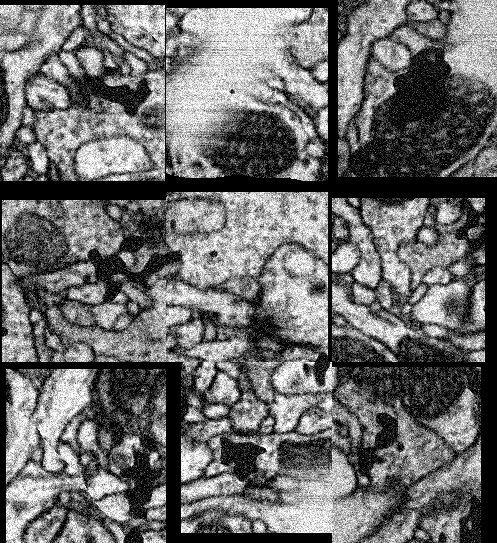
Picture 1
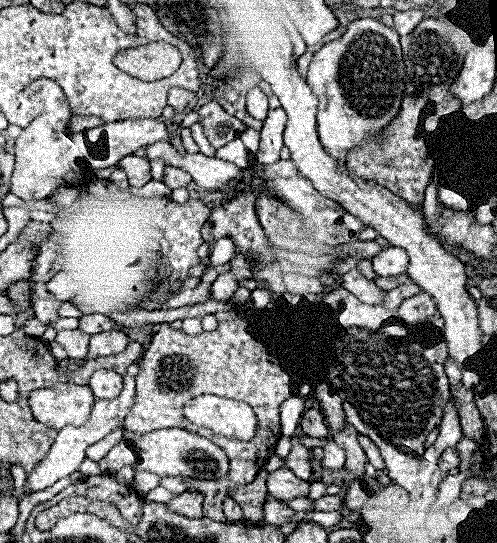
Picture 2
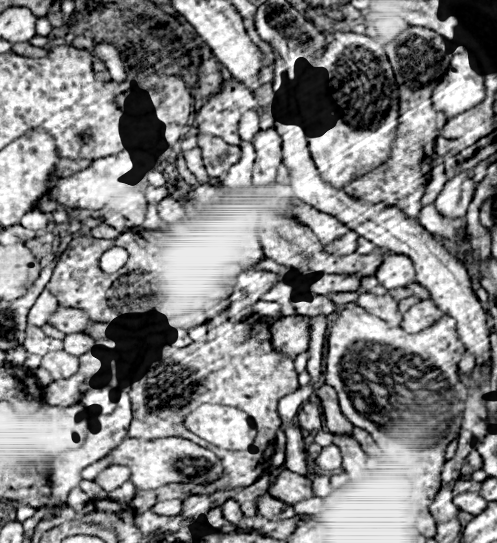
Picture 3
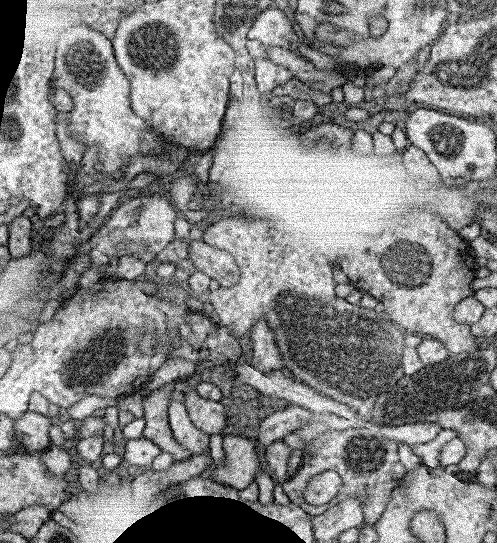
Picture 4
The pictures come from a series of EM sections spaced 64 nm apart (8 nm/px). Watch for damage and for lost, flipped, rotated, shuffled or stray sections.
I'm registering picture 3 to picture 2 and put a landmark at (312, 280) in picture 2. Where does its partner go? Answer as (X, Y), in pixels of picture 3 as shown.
(319, 297)

